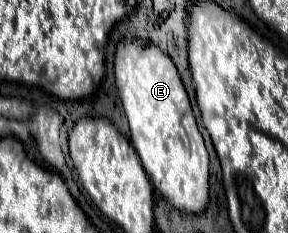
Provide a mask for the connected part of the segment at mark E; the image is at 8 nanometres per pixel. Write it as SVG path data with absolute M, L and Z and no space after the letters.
M123 40L115 52L115 82L129 120L131 144L149 180L177 210L201 212L209 202L209 154L173 60L151 42Z

